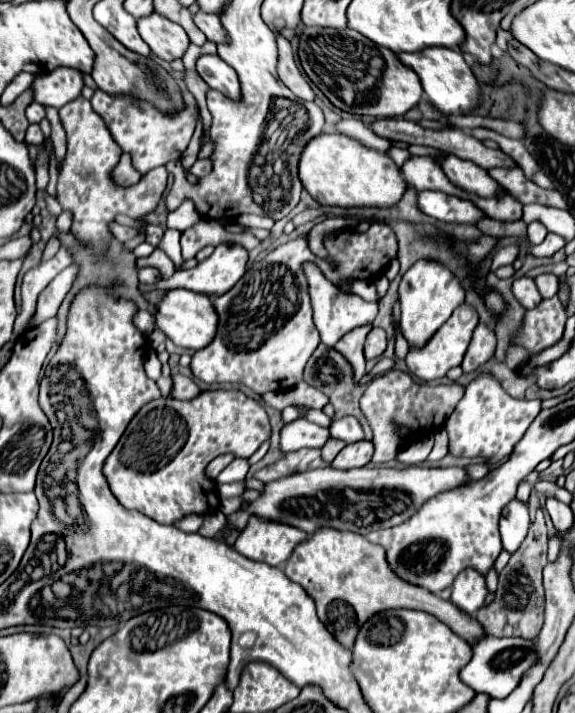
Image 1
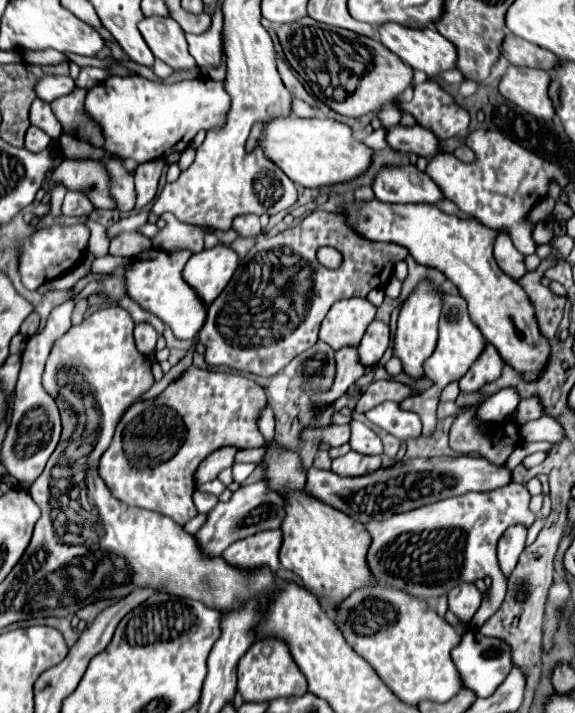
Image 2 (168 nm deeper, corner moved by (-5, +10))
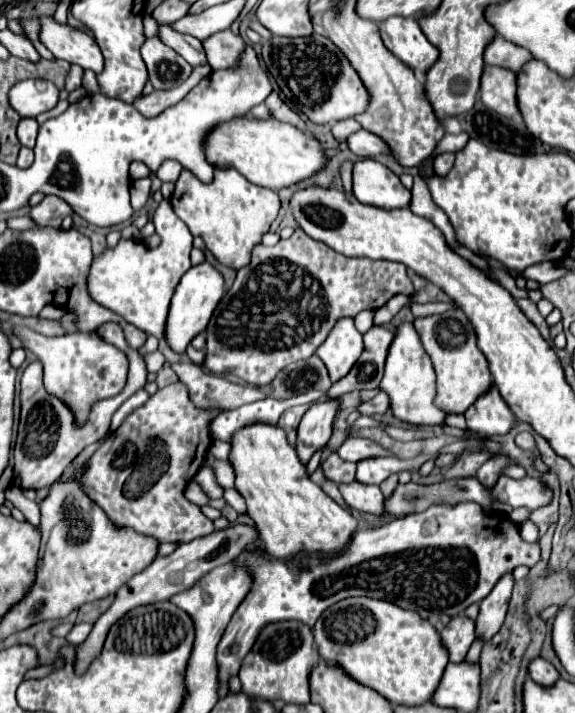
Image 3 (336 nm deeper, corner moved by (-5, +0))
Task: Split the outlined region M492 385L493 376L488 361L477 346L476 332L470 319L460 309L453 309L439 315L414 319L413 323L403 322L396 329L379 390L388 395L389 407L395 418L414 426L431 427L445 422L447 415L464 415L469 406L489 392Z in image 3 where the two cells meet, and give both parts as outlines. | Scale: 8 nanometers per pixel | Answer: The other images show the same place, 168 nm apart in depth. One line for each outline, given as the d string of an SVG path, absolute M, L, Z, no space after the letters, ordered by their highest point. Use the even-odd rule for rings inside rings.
M453 309L439 315L414 319L413 326L420 335L421 346L424 353L428 354L436 375L435 404L446 415L464 415L468 407L476 403L481 395L487 394L493 385L488 361L477 346L476 332L470 319L460 309Z
M403 322L396 329L379 390L383 390L388 395L393 416L402 422L429 427L445 422L447 415L435 404L437 384L432 362L429 361L428 354L424 353L420 335L415 332L413 323Z

